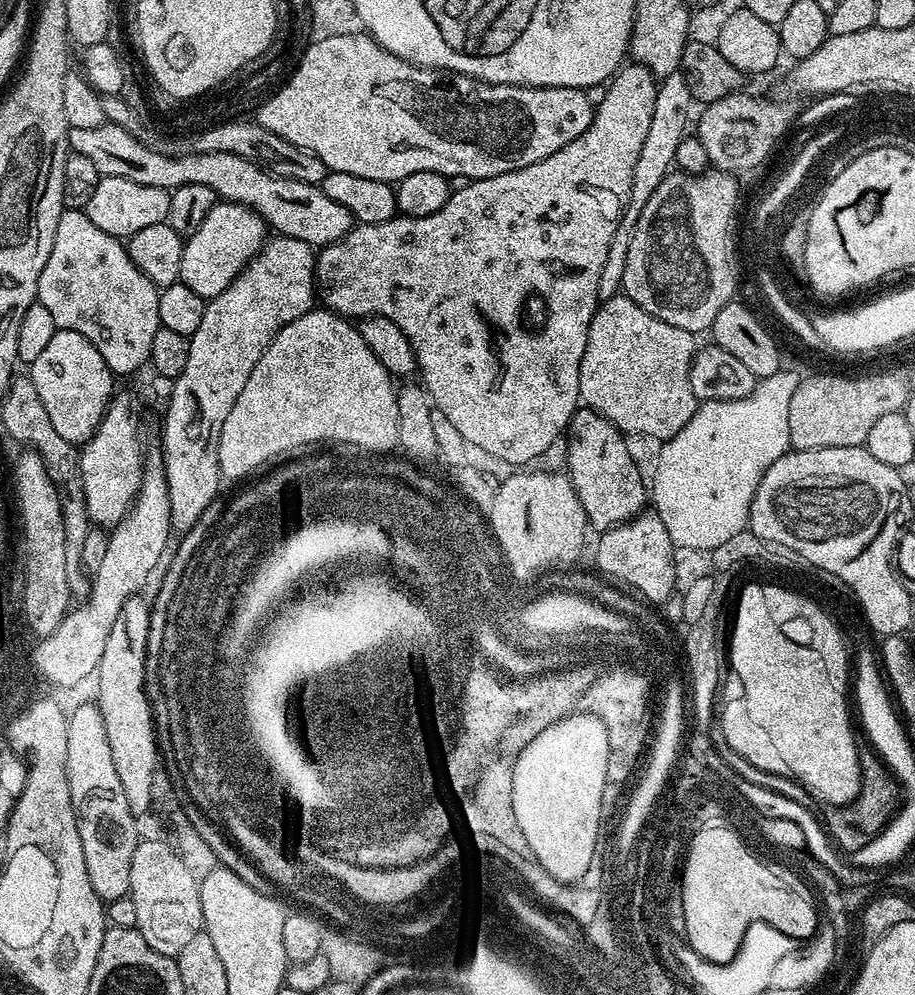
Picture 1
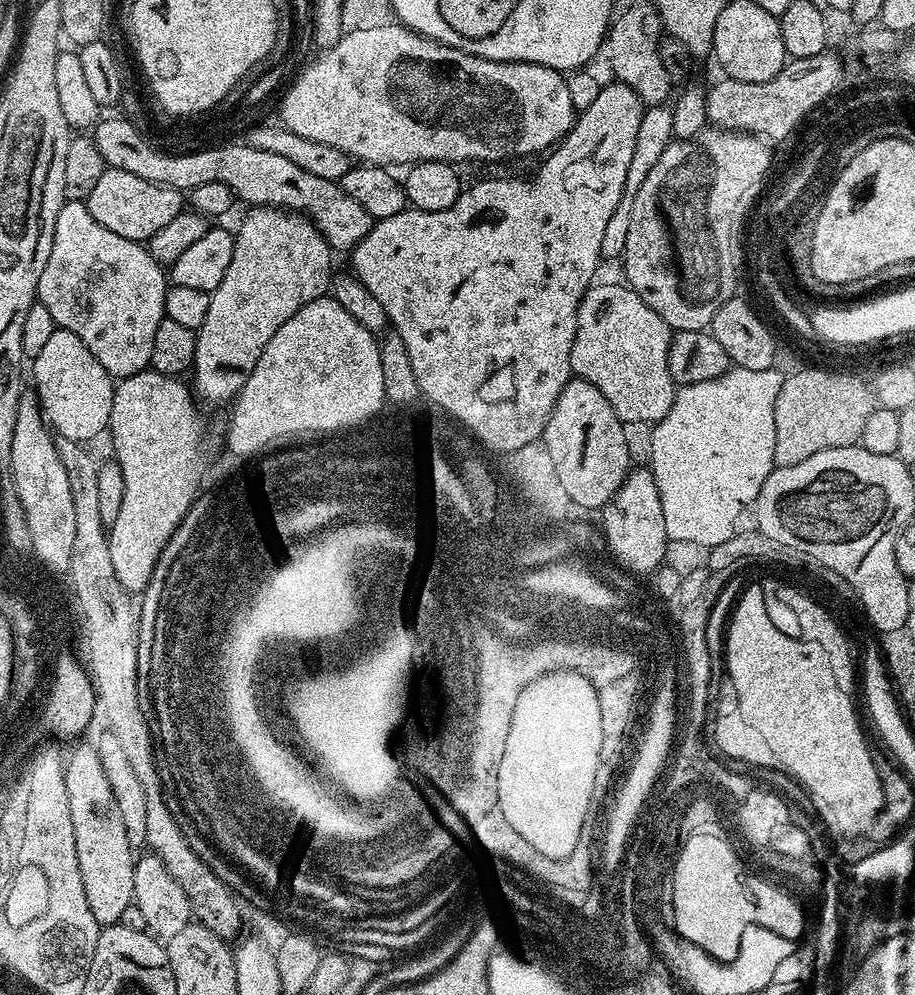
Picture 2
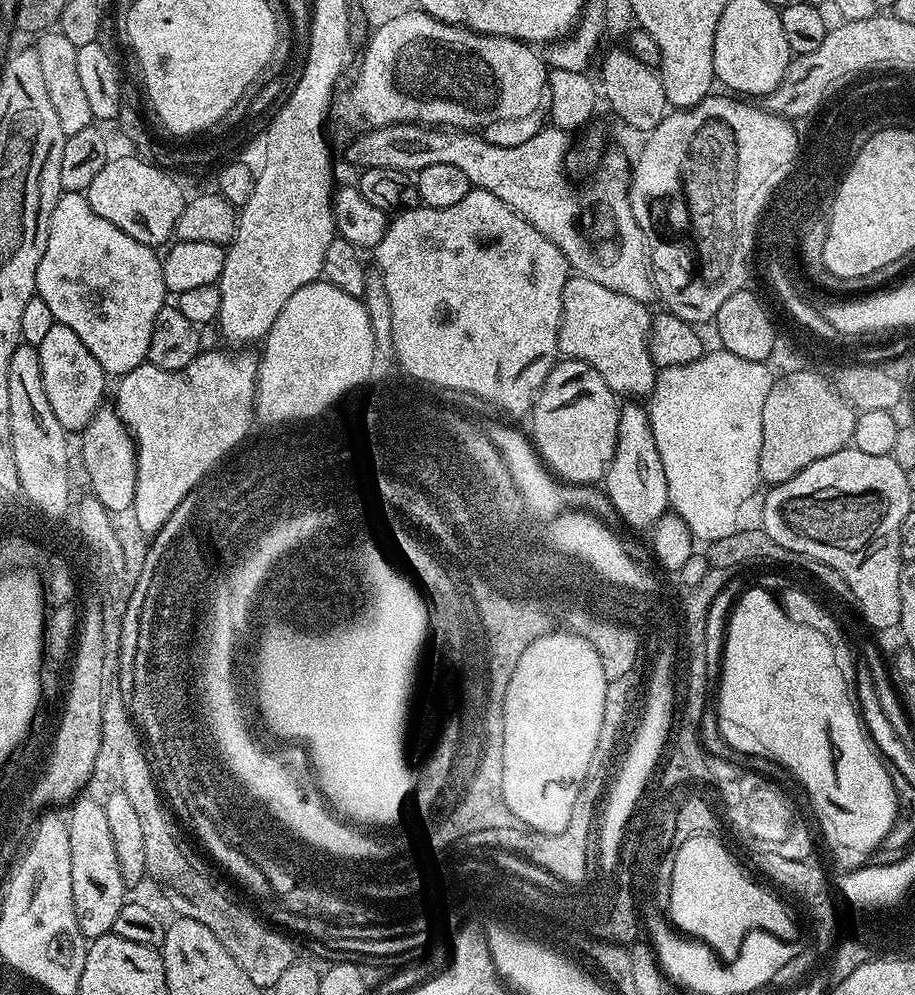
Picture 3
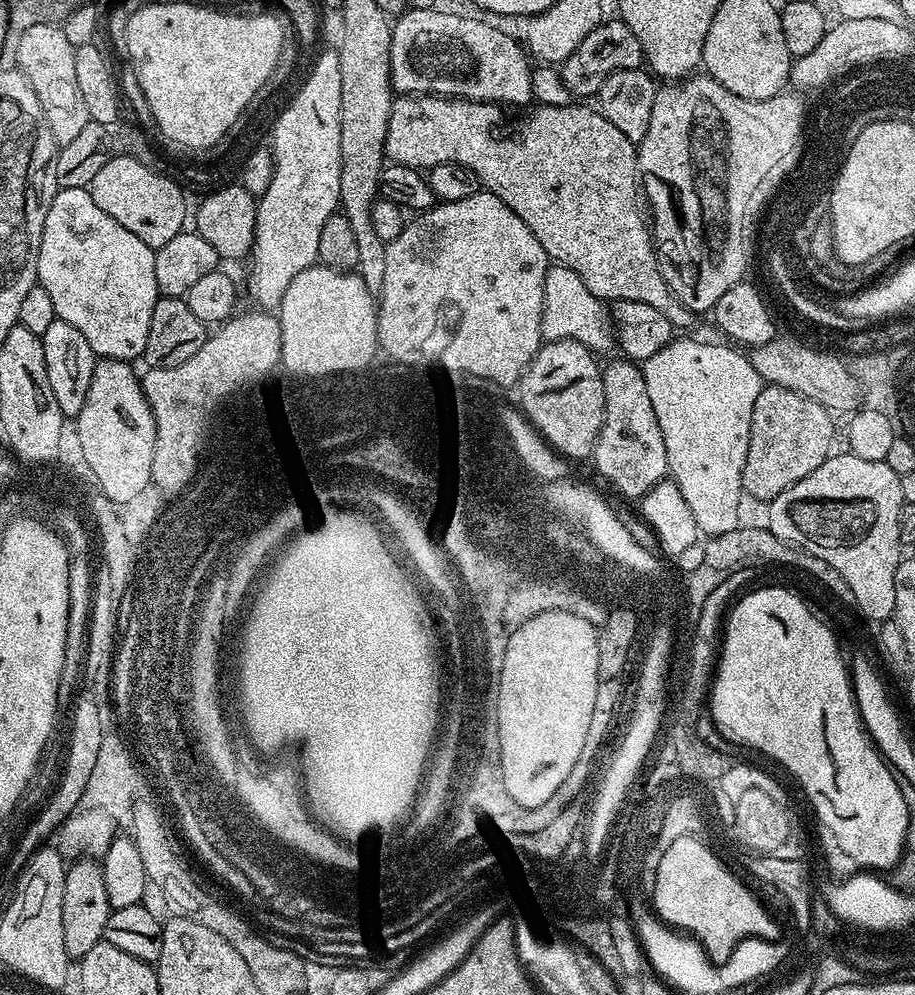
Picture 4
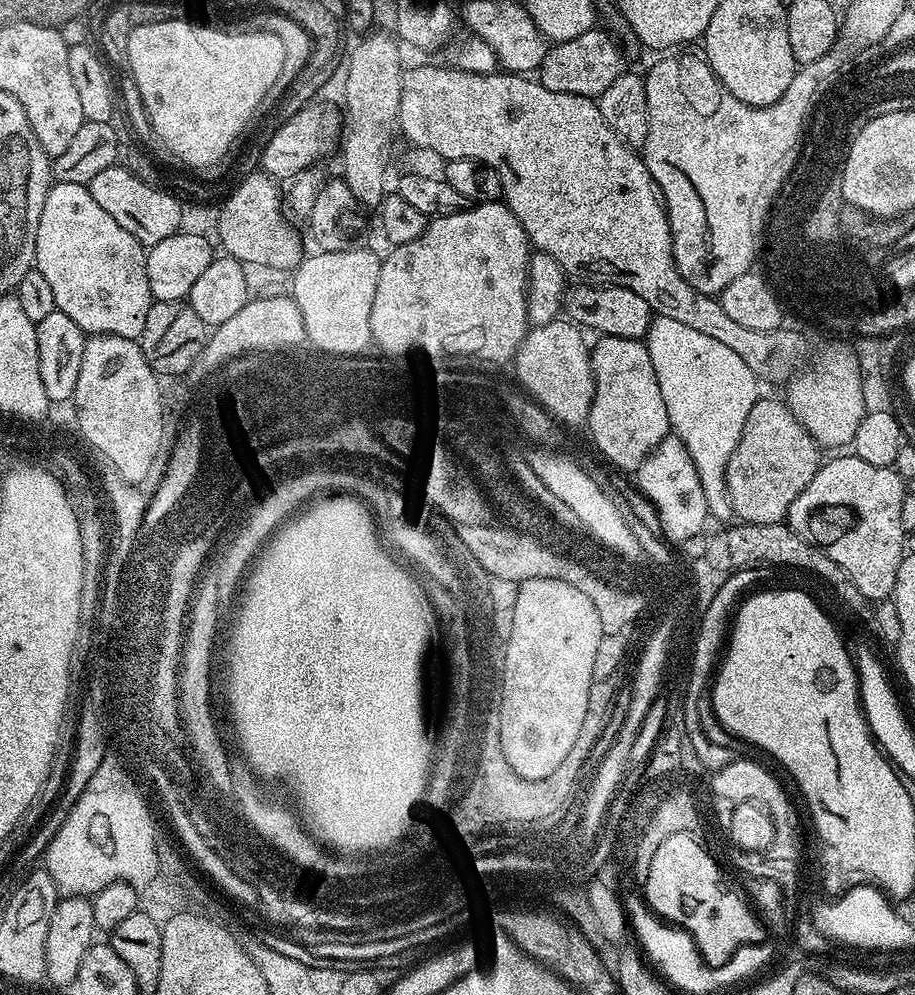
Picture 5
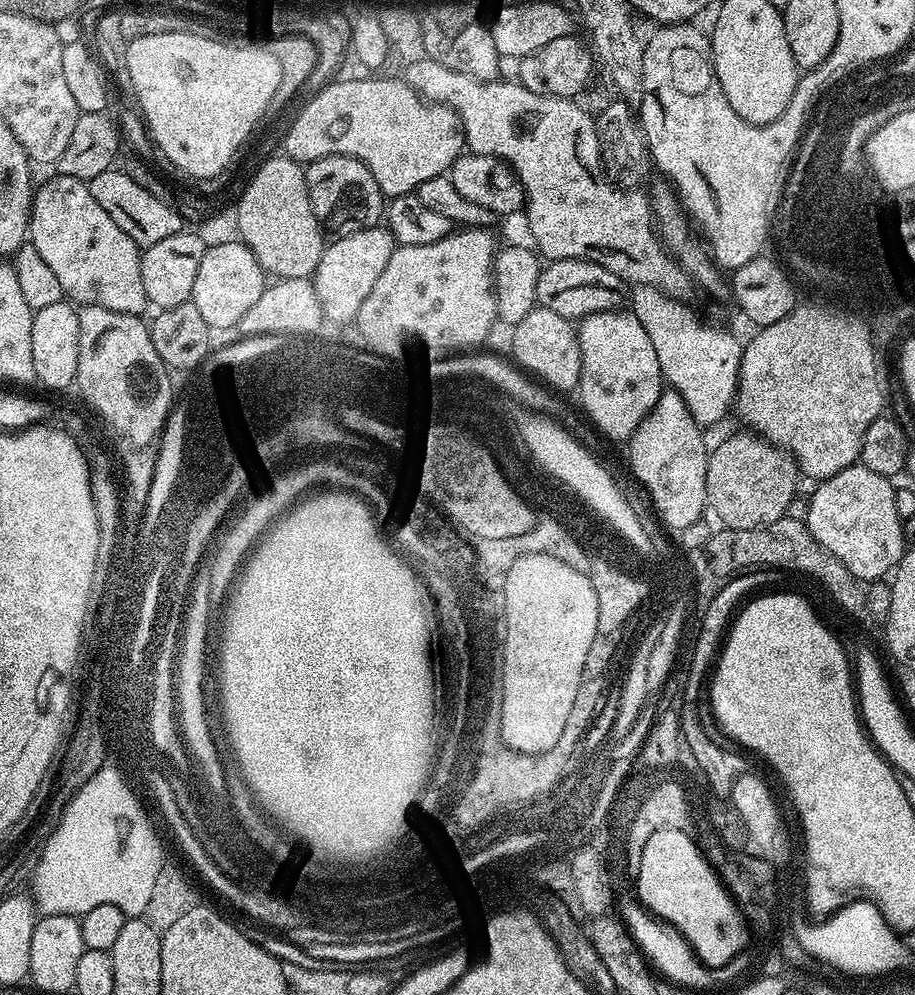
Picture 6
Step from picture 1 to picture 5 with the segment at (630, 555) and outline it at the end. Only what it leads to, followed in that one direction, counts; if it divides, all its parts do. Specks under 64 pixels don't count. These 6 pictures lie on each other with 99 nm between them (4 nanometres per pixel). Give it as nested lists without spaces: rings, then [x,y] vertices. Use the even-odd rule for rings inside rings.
[[[601,335],[597,339],[597,344],[593,343],[590,348],[592,357],[592,377],[594,378],[594,398],[590,406],[590,414],[586,421],[586,429],[592,435],[592,444],[597,453],[604,460],[611,464],[611,467],[619,470],[634,470],[644,459],[652,453],[653,448],[657,448],[661,442],[670,434],[670,425],[668,415],[666,414],[666,402],[662,402],[662,390],[658,390],[658,378],[654,375],[654,362],[650,362],[650,354],[648,353],[648,345],[643,339],[631,340],[630,338],[614,337]]]

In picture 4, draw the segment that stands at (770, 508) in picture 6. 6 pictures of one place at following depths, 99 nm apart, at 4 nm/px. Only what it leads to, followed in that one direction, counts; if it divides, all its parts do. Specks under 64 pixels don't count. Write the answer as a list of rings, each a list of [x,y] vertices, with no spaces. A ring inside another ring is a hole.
[[[776,384],[761,387],[760,393],[758,394],[758,402],[754,402],[754,414],[750,418],[750,446],[746,450],[746,466],[742,470],[742,482],[744,483],[745,493],[749,497],[752,495],[756,500],[771,502],[778,494],[782,494],[782,490],[790,490],[790,486],[802,482],[802,478],[806,478],[806,474],[814,474],[814,470],[818,470],[818,466],[822,466],[822,462],[826,462],[828,457],[833,455],[834,452],[832,439],[836,436],[836,428],[832,425],[832,419],[834,419],[834,416],[829,409],[823,408],[818,402],[814,402],[794,390],[779,388]]]

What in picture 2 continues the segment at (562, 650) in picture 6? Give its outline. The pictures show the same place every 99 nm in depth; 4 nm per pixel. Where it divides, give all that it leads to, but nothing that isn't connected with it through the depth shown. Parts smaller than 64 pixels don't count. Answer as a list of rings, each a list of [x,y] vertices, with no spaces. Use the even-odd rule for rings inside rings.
[[[549,672],[522,690],[510,718],[505,750],[496,773],[505,789],[510,823],[516,824],[516,829],[524,832],[525,838],[538,842],[538,846],[558,846],[558,852],[572,848],[572,843],[578,839],[576,825],[586,806],[590,776],[598,766],[603,728],[600,693],[580,672]]]

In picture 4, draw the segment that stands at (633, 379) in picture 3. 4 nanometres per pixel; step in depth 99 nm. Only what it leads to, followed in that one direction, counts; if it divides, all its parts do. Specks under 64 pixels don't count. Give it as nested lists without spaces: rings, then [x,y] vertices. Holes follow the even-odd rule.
[[[558,263],[549,267],[544,283],[542,337],[545,341],[577,340],[596,354],[614,348],[613,319],[605,301],[590,294],[590,290],[586,290],[586,282],[578,274],[574,274],[574,270],[563,268]]]

